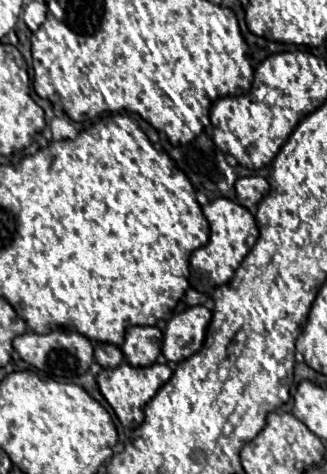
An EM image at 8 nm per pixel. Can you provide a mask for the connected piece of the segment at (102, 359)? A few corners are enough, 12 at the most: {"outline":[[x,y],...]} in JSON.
{"outline":[[96,343],[94,357],[106,369],[118,367],[122,351],[110,343]]}

